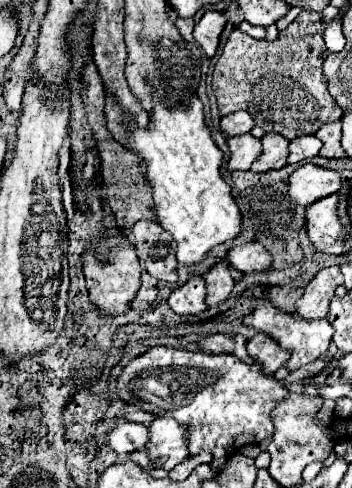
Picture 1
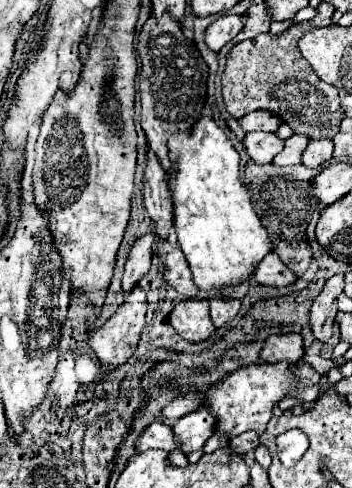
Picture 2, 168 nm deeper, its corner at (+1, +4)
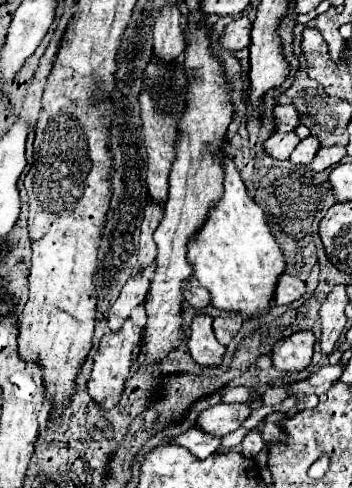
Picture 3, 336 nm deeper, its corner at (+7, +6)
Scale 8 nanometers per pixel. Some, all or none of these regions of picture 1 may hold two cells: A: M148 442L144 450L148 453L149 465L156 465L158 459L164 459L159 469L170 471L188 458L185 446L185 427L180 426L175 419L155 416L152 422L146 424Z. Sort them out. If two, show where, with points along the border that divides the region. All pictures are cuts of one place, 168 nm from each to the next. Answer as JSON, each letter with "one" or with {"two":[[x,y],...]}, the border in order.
{"A":"one"}

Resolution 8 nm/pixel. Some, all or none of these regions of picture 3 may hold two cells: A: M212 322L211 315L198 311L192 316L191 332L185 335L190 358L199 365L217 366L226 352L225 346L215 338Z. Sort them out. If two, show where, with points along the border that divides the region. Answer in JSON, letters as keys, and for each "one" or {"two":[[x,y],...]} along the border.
{"A":"one"}

